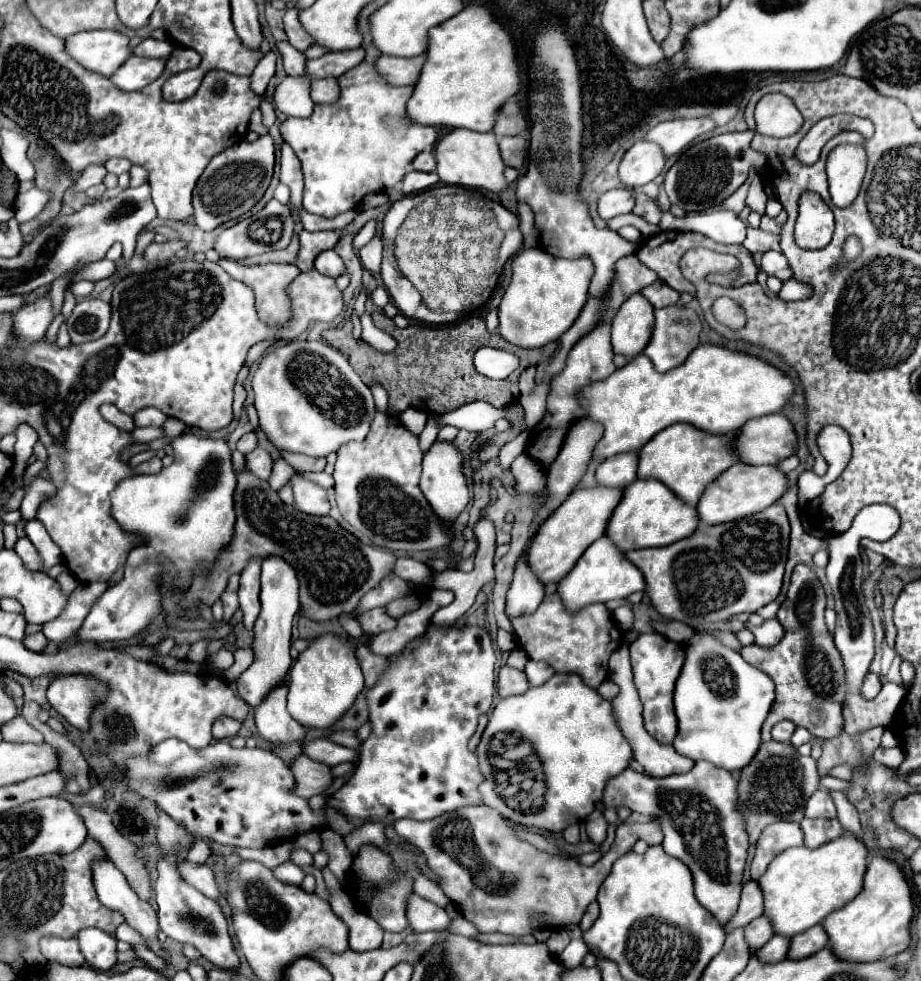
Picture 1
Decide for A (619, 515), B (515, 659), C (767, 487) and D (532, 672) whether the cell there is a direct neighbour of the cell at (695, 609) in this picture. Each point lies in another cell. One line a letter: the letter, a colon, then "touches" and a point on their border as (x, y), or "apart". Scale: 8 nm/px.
A: touches (662, 545)
B: apart
C: touches (737, 519)
D: apart

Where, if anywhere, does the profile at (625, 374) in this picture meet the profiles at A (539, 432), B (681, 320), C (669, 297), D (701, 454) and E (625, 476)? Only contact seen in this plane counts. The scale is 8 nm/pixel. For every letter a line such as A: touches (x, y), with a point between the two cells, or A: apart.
A: touches (586, 385)
B: touches (671, 368)
C: apart
D: touches (691, 427)
E: touches (620, 452)

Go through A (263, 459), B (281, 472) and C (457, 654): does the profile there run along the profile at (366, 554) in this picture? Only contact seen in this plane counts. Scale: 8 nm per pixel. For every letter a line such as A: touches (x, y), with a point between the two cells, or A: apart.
A: touches (254, 473)
B: touches (271, 486)
C: apart

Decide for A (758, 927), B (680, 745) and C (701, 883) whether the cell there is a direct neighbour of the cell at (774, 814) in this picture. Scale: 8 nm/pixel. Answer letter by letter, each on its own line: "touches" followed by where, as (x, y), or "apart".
A: apart
B: touches (750, 759)
C: touches (739, 811)

